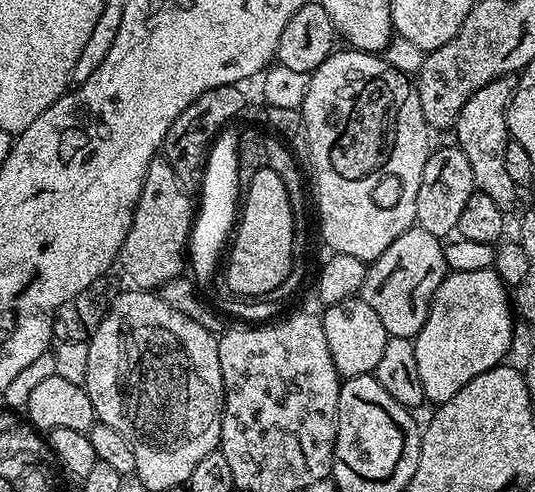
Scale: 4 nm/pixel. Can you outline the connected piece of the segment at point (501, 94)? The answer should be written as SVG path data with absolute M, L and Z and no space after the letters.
M515 75L498 77L493 79L493 83L485 83L485 87L481 87L473 95L469 95L465 107L461 107L459 118L456 119L453 126L453 134L455 133L456 137L454 140L459 149L465 151L465 159L469 159L469 167L473 167L476 190L489 195L489 199L493 199L493 203L497 203L497 207L501 207L504 211L511 211L515 205L515 177L511 174L510 167L507 166L507 141L509 145L507 109L511 105L511 97L518 85L519 79Z

